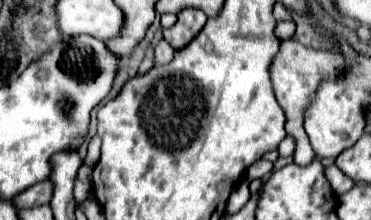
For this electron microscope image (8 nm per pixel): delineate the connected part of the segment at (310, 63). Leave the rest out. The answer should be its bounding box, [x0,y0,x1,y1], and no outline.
[270,40,348,166]

